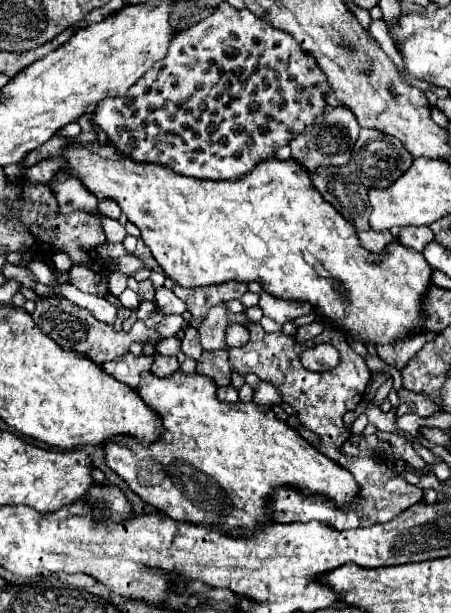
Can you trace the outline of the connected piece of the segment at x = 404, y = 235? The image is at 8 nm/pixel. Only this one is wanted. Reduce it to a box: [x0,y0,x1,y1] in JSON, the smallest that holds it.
[397,226,435,252]

